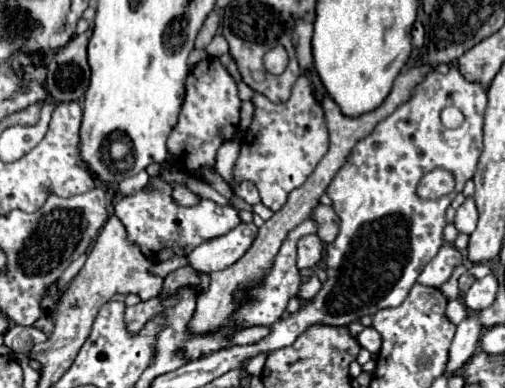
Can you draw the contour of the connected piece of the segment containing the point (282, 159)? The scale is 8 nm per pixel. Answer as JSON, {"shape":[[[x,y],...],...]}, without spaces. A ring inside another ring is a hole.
{"shape":[[[300,75],[292,87],[292,95],[286,103],[272,103],[262,93],[252,95],[254,119],[248,127],[246,143],[242,145],[240,157],[234,163],[234,183],[252,181],[261,194],[261,201],[273,212],[282,208],[290,191],[298,189],[318,165],[318,159],[326,153],[328,131],[322,119],[322,107],[316,101],[310,81]]]}

